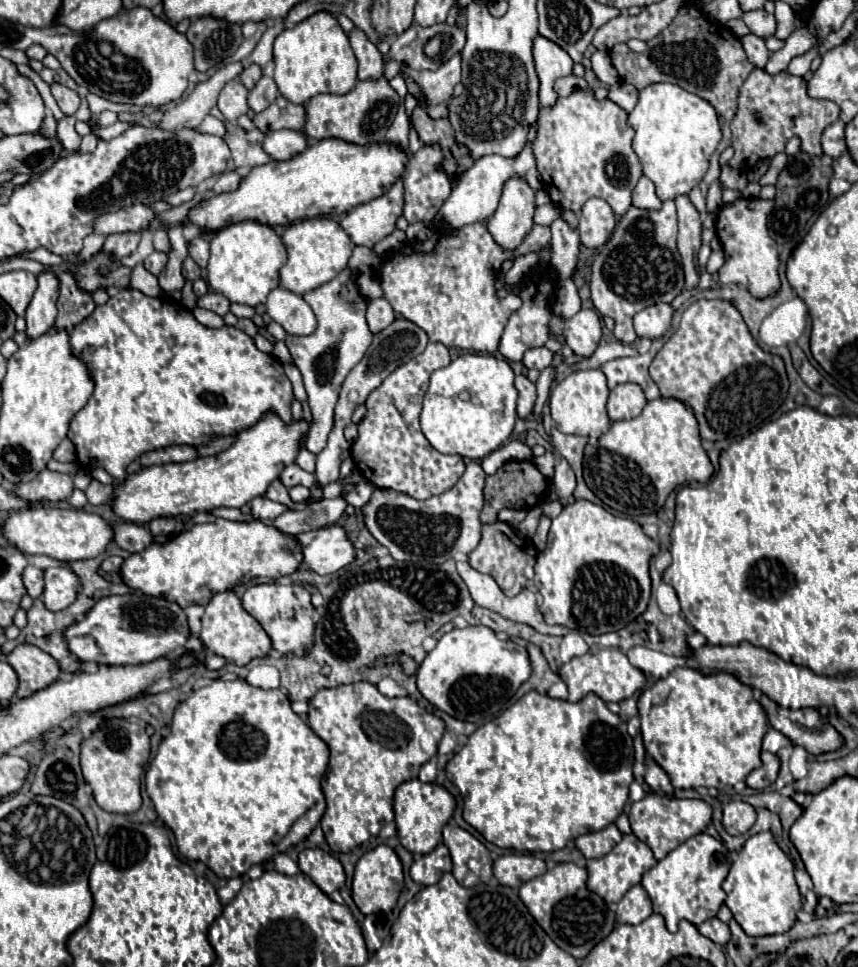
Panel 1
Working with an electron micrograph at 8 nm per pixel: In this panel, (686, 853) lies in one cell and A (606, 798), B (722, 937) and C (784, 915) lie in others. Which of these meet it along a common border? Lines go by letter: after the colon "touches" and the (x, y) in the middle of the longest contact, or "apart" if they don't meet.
A: apart
B: touches (706, 919)
C: touches (722, 883)

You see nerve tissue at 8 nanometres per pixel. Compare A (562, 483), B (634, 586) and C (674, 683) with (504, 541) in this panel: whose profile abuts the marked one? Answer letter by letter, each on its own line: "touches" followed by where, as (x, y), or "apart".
A: apart
B: touches (534, 564)
C: apart

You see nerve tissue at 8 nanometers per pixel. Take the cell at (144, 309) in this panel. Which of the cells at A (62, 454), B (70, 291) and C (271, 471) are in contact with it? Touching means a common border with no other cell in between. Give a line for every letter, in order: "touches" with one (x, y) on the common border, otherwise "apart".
A: touches (74, 447)
B: touches (83, 319)
C: touches (262, 415)

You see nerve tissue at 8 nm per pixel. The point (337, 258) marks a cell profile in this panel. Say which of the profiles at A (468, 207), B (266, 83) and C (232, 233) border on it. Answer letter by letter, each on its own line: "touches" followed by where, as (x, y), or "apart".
A: apart
B: apart
C: touches (286, 260)

